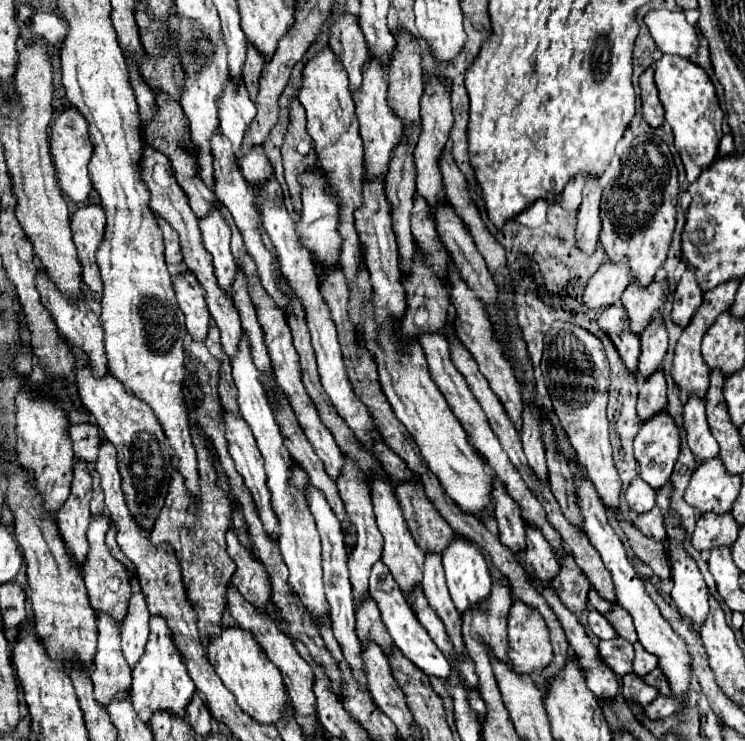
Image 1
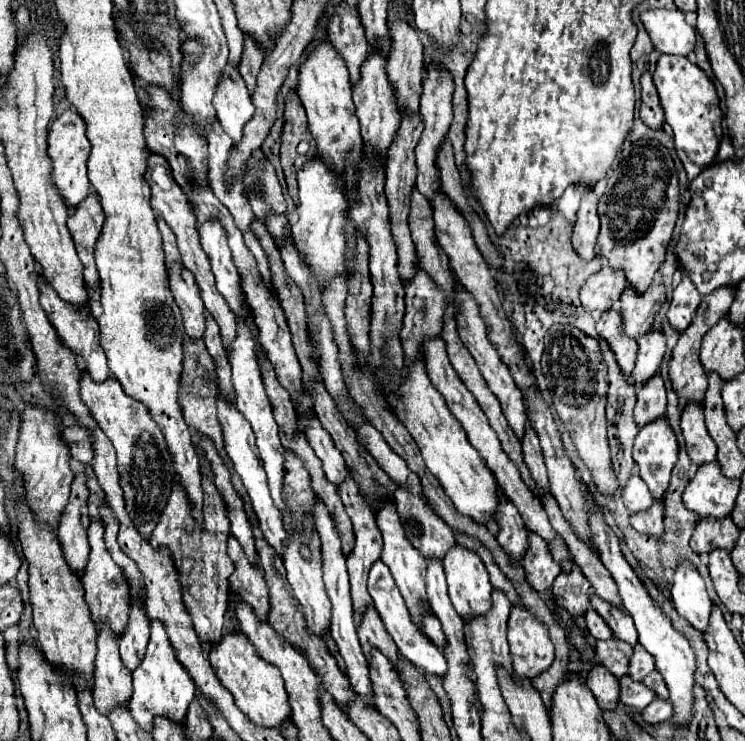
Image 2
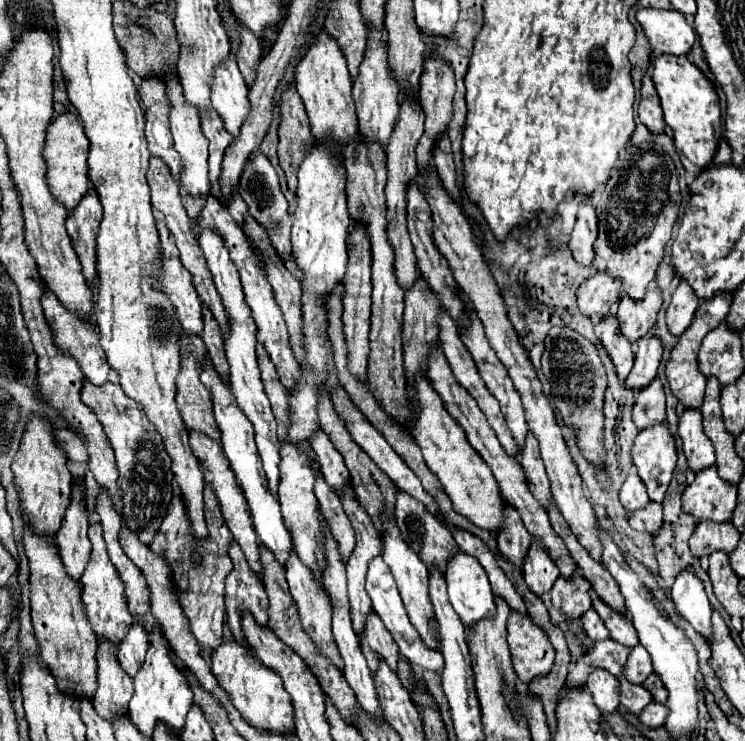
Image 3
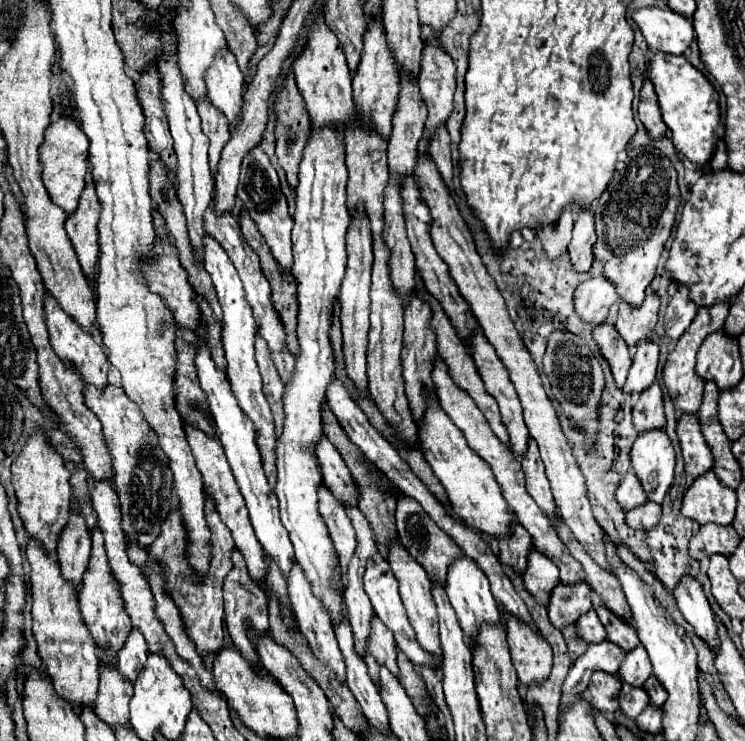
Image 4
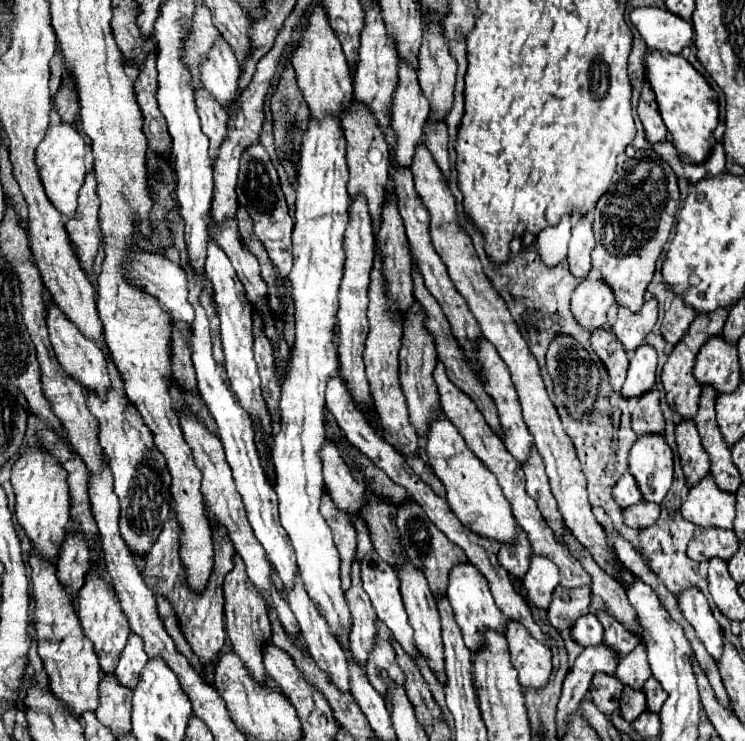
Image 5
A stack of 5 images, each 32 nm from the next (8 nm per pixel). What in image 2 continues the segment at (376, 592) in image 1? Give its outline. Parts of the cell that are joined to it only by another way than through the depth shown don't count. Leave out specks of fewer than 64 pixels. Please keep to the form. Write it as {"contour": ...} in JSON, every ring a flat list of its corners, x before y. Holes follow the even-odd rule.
{"contour":[[376,560,376,564,372,564,370,568,370,576,368,576,368,592,372,596,372,602,386,626,386,630,390,632,390,636,394,638,396,646,398,646,398,652,408,658,414,666,418,666,422,672,426,674,436,674,436,676,444,676,448,672,448,664,446,664,446,658,444,654,432,644,432,640,416,626,416,622,412,620,408,608,406,608,406,602,400,594,400,590,396,588,396,582,392,580,392,574,388,572,388,566,382,562,382,560]]}

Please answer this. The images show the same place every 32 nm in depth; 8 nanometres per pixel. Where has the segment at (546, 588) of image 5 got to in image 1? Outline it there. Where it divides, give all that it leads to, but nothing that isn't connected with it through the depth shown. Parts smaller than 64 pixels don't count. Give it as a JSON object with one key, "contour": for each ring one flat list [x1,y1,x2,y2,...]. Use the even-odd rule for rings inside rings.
{"contour":[[526,524,526,556,524,556,524,566,526,570,534,572,538,578,538,588,544,584,550,584,550,580,556,576,560,570,560,564,554,556,552,546,548,544,546,536,536,528]]}

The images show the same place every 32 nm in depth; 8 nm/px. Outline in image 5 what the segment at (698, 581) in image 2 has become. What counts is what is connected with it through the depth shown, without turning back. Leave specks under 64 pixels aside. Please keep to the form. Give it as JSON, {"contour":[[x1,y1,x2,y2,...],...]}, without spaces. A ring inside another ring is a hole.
{"contour":[[688,586,678,594,678,606,684,612,684,618,694,626,696,636,700,636,706,650,714,660,718,660,722,652,722,634,720,624,712,616,706,596,696,586]]}

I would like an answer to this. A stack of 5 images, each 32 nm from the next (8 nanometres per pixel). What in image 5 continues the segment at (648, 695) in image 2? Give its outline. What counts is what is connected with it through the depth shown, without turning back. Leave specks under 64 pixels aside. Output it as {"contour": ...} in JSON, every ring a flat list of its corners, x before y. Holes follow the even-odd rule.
{"contour":[[624,686,622,698,620,698,620,712,622,712,622,716,632,722,644,710,646,710,646,698,644,698,642,690,634,690,634,688]]}

